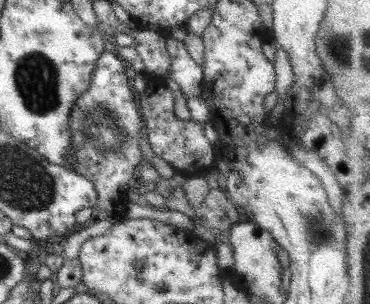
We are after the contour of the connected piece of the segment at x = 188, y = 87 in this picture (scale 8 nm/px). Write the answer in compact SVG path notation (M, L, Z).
M169 37L166 42L167 52L171 56L168 77L179 84L185 98L200 97L203 89L204 68L193 60L182 41Z

